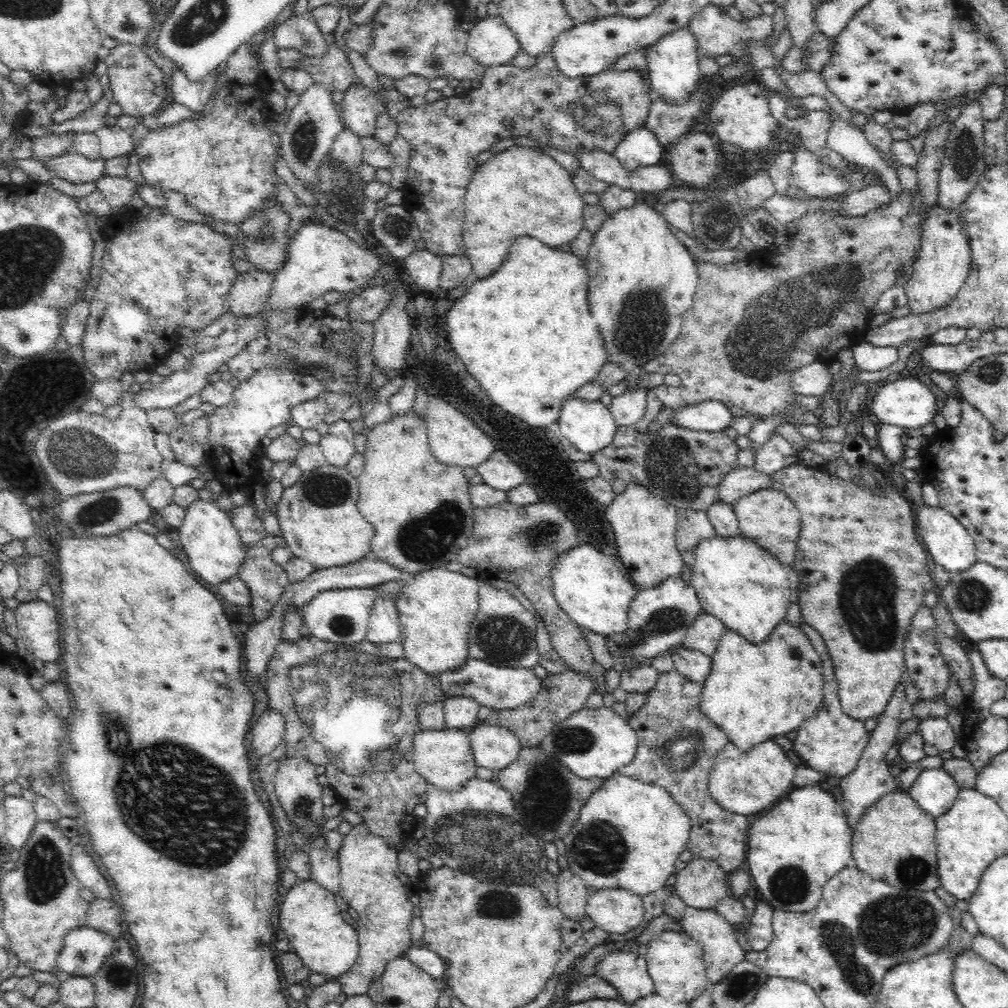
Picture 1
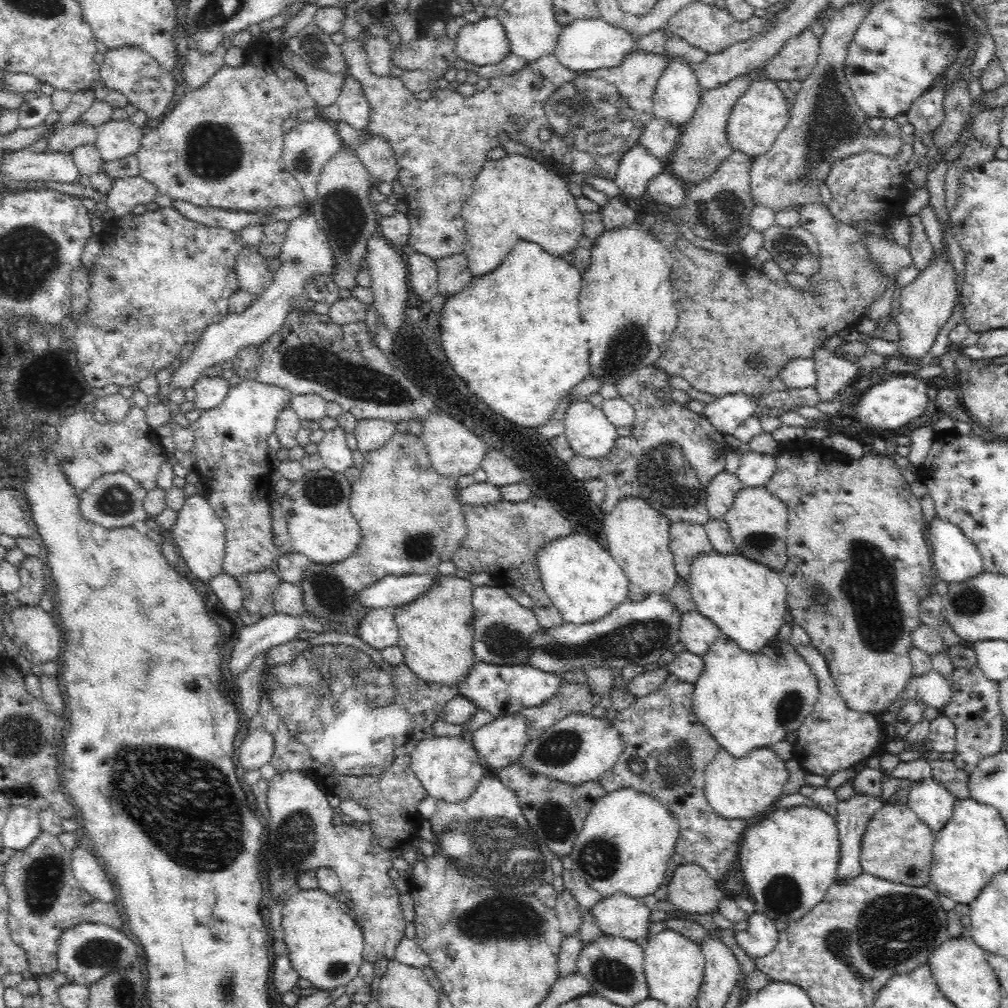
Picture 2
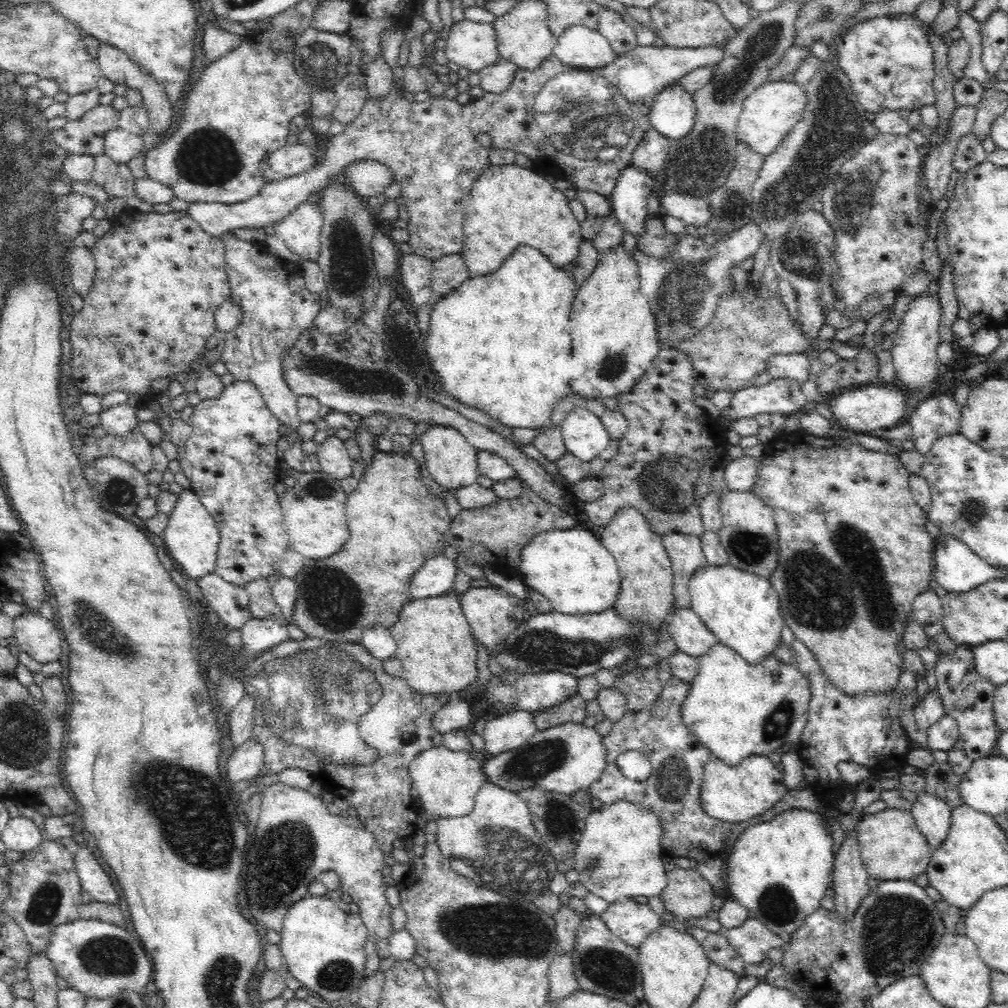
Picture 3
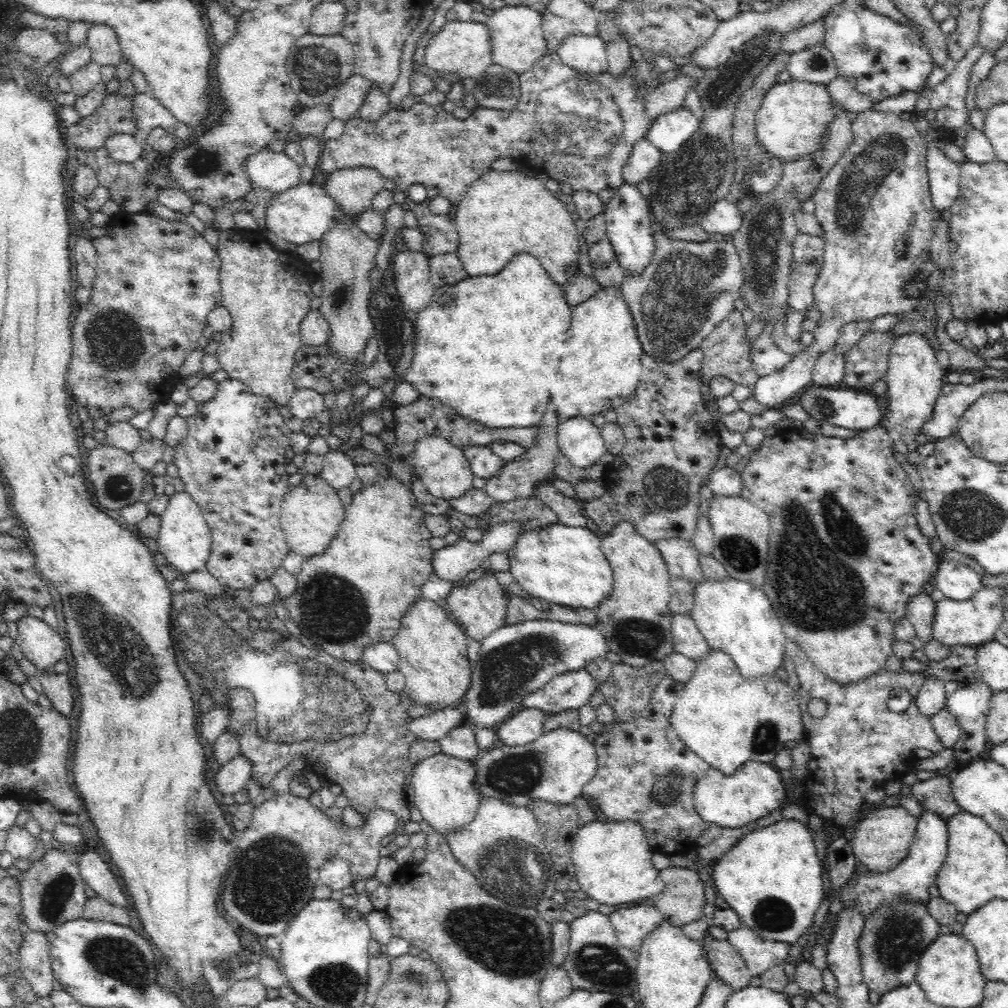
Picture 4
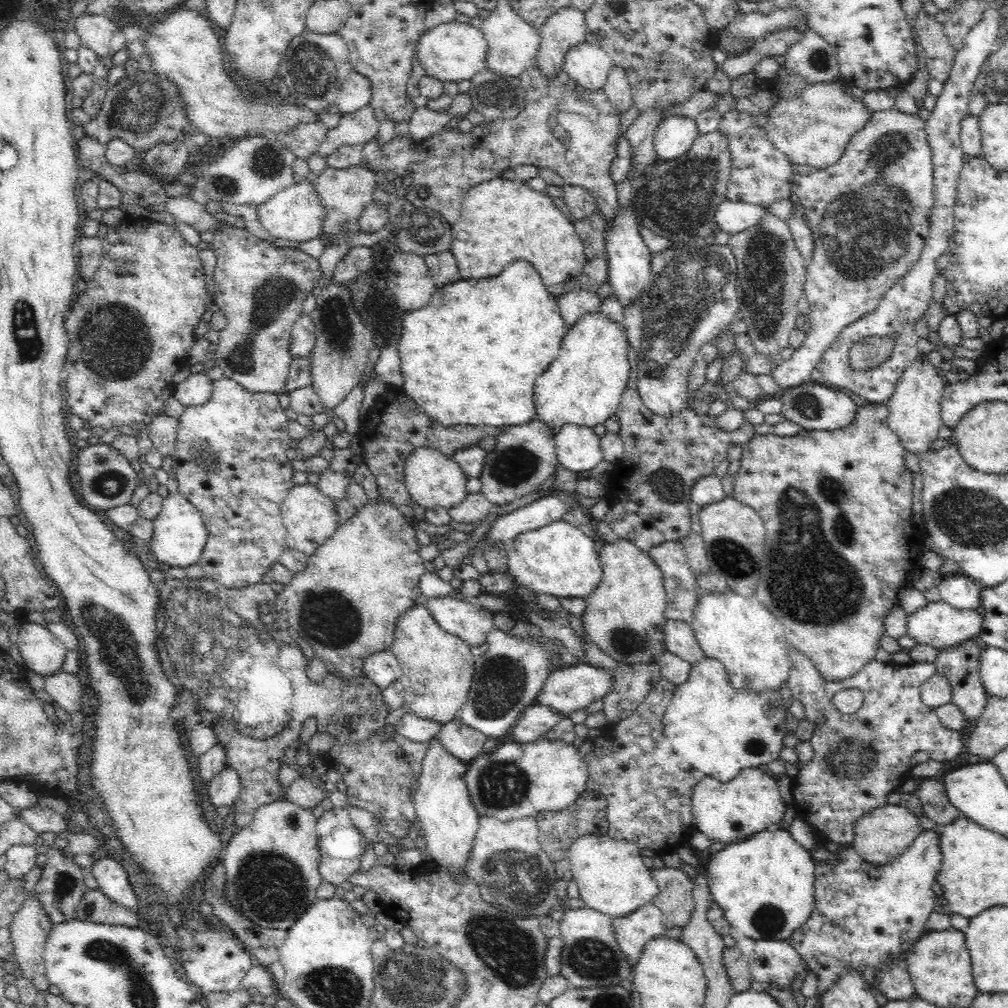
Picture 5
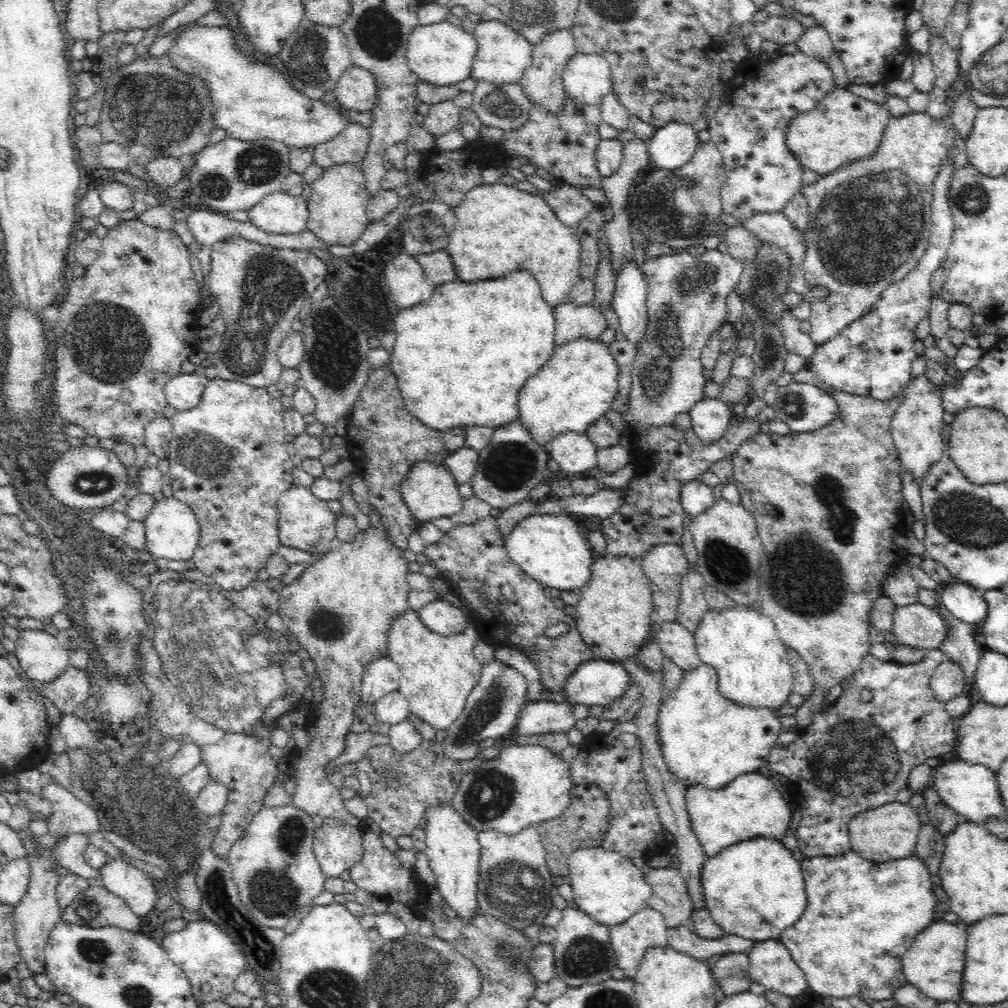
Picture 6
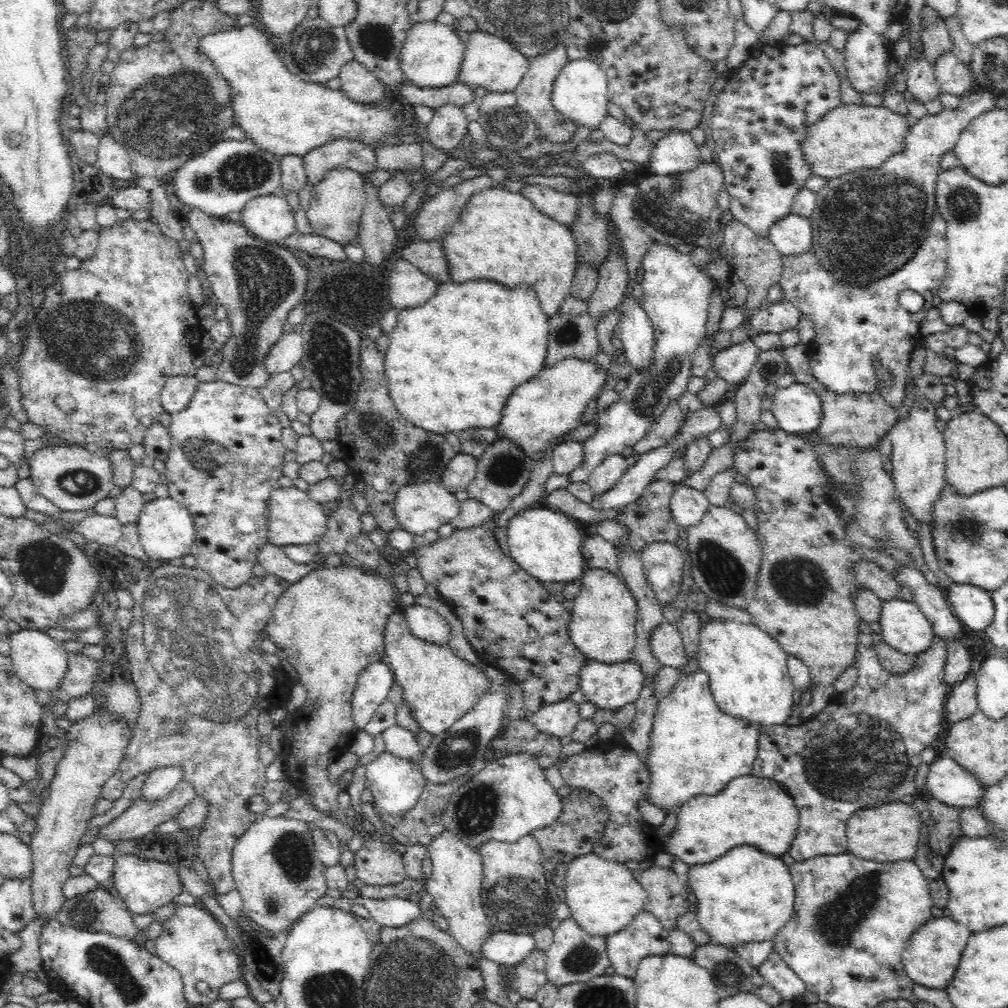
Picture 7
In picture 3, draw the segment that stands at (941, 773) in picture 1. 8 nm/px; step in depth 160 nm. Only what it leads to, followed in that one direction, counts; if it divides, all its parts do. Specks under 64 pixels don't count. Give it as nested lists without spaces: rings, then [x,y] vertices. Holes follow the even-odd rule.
[[[920,794],[910,811],[931,852],[938,850],[946,841],[951,825],[951,808],[946,801],[936,795]]]

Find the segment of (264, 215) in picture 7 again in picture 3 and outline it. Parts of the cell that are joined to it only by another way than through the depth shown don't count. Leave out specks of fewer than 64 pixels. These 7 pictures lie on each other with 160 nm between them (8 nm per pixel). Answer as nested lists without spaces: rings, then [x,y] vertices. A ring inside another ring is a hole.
[[[307,199],[282,220],[272,224],[275,236],[300,256],[300,260],[316,262],[321,244],[323,214],[321,206]]]

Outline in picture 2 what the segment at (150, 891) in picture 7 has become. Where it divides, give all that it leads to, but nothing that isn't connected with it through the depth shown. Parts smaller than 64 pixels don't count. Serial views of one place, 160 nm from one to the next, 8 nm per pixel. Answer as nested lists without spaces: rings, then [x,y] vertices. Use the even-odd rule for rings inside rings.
[[[77,847],[71,854],[71,868],[81,889],[101,902],[114,902],[115,893],[108,876],[91,849]]]

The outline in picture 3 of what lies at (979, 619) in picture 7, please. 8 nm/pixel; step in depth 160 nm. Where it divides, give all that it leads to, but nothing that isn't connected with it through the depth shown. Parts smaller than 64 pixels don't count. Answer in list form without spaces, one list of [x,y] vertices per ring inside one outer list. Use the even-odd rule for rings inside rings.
[[[941,534],[935,543],[933,561],[934,584],[945,588],[947,593],[965,593],[975,589],[979,584],[984,584],[993,578],[1002,579],[1006,569],[998,569],[996,566],[982,560],[972,549],[966,547],[962,541],[950,535]]]

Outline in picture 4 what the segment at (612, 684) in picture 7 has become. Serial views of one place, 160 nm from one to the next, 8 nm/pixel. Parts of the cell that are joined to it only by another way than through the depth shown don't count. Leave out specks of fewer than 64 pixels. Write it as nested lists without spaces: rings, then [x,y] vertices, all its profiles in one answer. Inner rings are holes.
[[[585,668],[565,672],[552,677],[544,687],[526,695],[524,708],[537,708],[548,716],[566,710],[578,710],[588,704],[594,692],[598,691],[598,682]]]

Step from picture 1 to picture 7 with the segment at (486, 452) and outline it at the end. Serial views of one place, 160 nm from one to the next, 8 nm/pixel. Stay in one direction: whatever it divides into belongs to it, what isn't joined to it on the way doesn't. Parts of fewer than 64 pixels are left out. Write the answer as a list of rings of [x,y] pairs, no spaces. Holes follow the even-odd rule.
[[[421,481],[404,485],[398,489],[393,501],[395,526],[402,528],[411,535],[423,536],[425,532],[437,530],[443,524],[448,524],[459,514],[459,502],[454,493],[444,488],[441,482]]]

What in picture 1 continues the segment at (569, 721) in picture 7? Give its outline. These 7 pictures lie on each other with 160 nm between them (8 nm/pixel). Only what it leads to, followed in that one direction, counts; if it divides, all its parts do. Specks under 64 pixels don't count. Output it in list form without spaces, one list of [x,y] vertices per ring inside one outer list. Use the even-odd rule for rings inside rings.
[[[485,722],[469,729],[468,735],[476,766],[486,772],[506,768],[523,747],[512,731]]]

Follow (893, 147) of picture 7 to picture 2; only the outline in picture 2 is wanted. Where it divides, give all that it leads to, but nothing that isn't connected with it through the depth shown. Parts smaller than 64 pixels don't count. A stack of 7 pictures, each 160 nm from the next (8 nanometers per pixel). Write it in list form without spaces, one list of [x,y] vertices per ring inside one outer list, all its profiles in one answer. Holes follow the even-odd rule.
[[[770,79],[752,81],[732,107],[727,120],[727,139],[734,151],[742,151],[752,158],[768,152],[790,118],[786,97],[775,81]]]

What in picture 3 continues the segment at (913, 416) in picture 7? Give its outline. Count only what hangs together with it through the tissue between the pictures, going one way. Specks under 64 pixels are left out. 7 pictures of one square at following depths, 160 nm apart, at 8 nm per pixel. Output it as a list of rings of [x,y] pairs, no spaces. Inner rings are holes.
[[[922,296],[910,304],[910,310],[905,312],[896,331],[891,348],[894,371],[898,383],[911,392],[935,391],[937,393],[936,382],[940,363],[937,360],[936,348],[941,340],[938,335],[938,324],[940,324],[938,298],[932,300],[930,296]]]

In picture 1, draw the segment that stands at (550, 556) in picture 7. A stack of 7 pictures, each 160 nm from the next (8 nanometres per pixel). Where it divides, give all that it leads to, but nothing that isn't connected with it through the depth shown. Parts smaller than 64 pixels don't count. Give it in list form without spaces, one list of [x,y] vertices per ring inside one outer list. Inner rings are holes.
[[[580,544],[570,552],[568,548],[550,570],[552,592],[558,606],[576,623],[596,632],[610,635],[626,630],[626,612],[638,591],[635,585],[620,573],[620,570],[606,554],[600,550]]]

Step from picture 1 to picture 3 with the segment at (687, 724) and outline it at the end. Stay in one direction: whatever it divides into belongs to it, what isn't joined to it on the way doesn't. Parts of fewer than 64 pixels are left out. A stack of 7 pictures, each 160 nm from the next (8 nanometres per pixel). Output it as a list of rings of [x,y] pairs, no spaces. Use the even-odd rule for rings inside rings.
[[[672,676],[652,705],[638,712],[627,710],[620,720],[614,722],[612,730],[602,740],[606,749],[606,766],[599,779],[588,787],[588,792],[603,805],[626,800],[654,812],[662,828],[661,848],[664,853],[672,858],[684,857],[702,863],[722,848],[722,840],[730,832],[730,823],[716,820],[702,810],[700,788],[705,764],[711,754],[680,716],[688,688],[687,682]],[[627,750],[638,750],[650,761],[651,772],[645,780],[629,779],[618,768],[616,759]]]

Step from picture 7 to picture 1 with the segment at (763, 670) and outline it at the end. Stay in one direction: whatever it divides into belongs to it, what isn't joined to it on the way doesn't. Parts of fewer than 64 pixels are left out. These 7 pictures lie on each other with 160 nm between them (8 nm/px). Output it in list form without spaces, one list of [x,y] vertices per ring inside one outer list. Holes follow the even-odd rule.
[[[740,534],[727,539],[710,537],[701,540],[695,548],[691,586],[696,591],[701,611],[722,621],[726,630],[760,645],[784,620],[790,606],[792,590],[785,567],[750,537]]]

